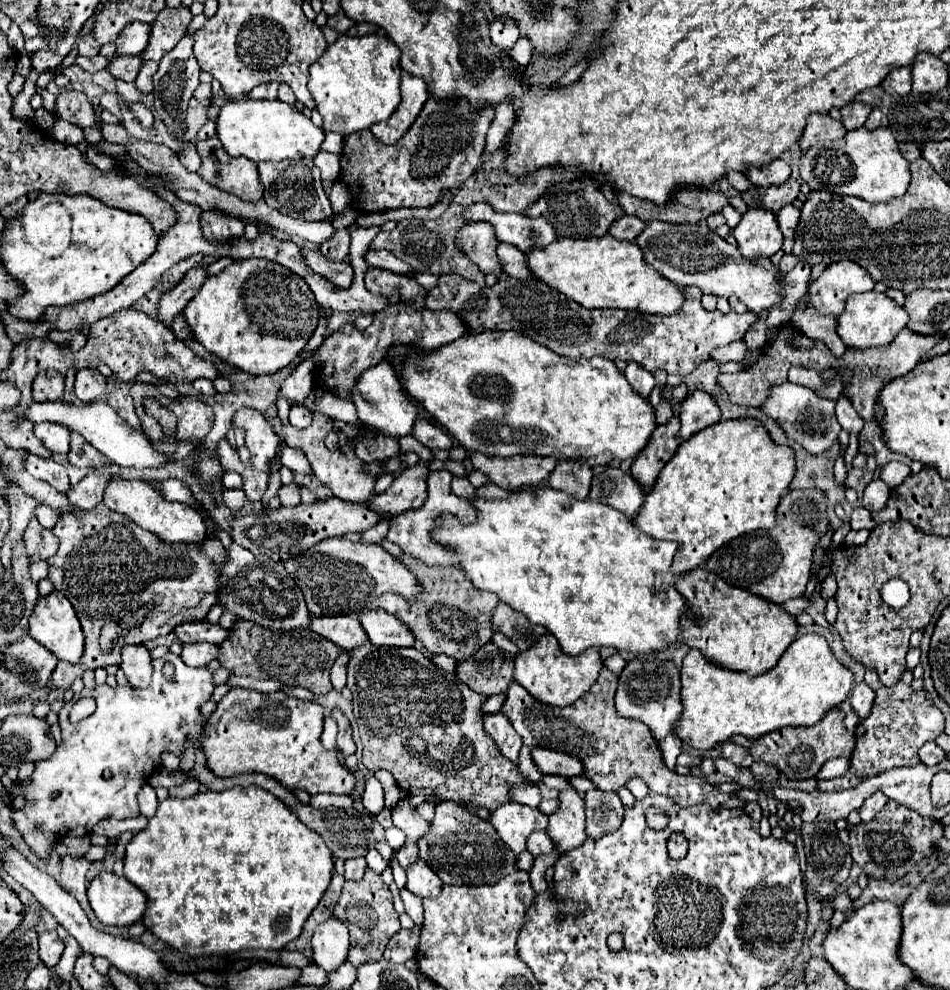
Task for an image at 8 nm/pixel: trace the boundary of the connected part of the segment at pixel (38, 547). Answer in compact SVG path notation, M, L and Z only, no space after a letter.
M34 517L30 519L24 541L26 541L26 549L28 549L32 561L50 559L58 551L58 537L54 537L52 531L44 529Z

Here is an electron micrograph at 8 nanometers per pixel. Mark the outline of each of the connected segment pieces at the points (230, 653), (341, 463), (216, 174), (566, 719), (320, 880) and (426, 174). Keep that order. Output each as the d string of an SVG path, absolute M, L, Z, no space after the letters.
M238 619L232 625L230 635L220 643L218 661L224 669L234 675L246 675L254 679L274 679L284 685L300 685L314 695L326 695L332 691L330 667L338 657L338 647L312 629L292 629L292 631L272 631L262 629L250 621Z
M314 413L312 425L306 427L306 429L294 429L294 427L282 423L278 417L272 417L270 421L272 421L274 433L280 435L288 447L294 447L294 449L300 449L300 451L306 453L306 459L310 461L314 475L318 477L320 483L324 483L326 487L332 489L334 497L338 497L342 501L358 503L358 505L362 505L362 501L368 501L372 497L376 479L362 471L364 463L354 455L354 449L350 449L350 447L338 447L336 451L326 449L324 439L326 439L328 431L332 429L332 419L330 417L326 417L324 413Z
M216 137L196 141L196 149L202 157L198 175L206 183L236 195L242 201L254 203L262 199L262 183L258 181L256 163L246 157L230 157Z
M602 667L598 681L590 687L590 691L584 697L580 697L574 705L554 707L538 703L522 685L514 681L506 691L506 701L500 713L504 713L510 719L516 733L524 739L524 745L554 749L578 757L582 761L584 775L596 785L596 789L618 791L628 779L636 775L646 781L652 793L668 795L680 807L690 807L700 801L712 805L714 799L722 801L724 807L744 807L744 801L740 801L734 795L728 797L720 793L704 777L682 777L670 771L662 761L658 743L654 741L654 737L650 737L650 729L646 729L646 725L642 725L640 721L626 721L618 717L618 713L614 713L616 685L618 677L606 667Z
M256 785L162 801L148 827L126 845L124 857L124 877L148 899L142 917L144 927L190 957L230 955L244 949L284 949L300 935L308 915L328 889L332 871L332 853L322 837L306 829L278 797Z
M430 97L422 113L414 121L414 125L396 145L390 147L382 145L380 141L374 139L370 129L348 135L344 139L344 151L340 155L340 179L352 191L352 199L354 199L352 207L360 213L380 213L380 211L400 209L400 207L436 205L442 189L460 187L476 171L486 145L486 133L490 129L492 119L494 119L494 107L490 105L476 107L464 97L450 97L450 99Z

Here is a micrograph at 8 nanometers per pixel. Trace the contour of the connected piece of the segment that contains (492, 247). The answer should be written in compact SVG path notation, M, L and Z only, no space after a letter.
M468 223L456 233L458 249L478 265L482 273L494 273L496 277L502 273L498 265L496 245L498 239L494 237L494 229L486 223Z

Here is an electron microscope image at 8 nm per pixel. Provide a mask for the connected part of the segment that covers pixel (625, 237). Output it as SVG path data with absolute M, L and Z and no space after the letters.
M624 215L624 217L616 219L616 221L610 225L608 233L610 233L614 239L618 239L618 241L634 241L634 237L644 229L644 225L646 225L646 223L640 221L638 217Z

